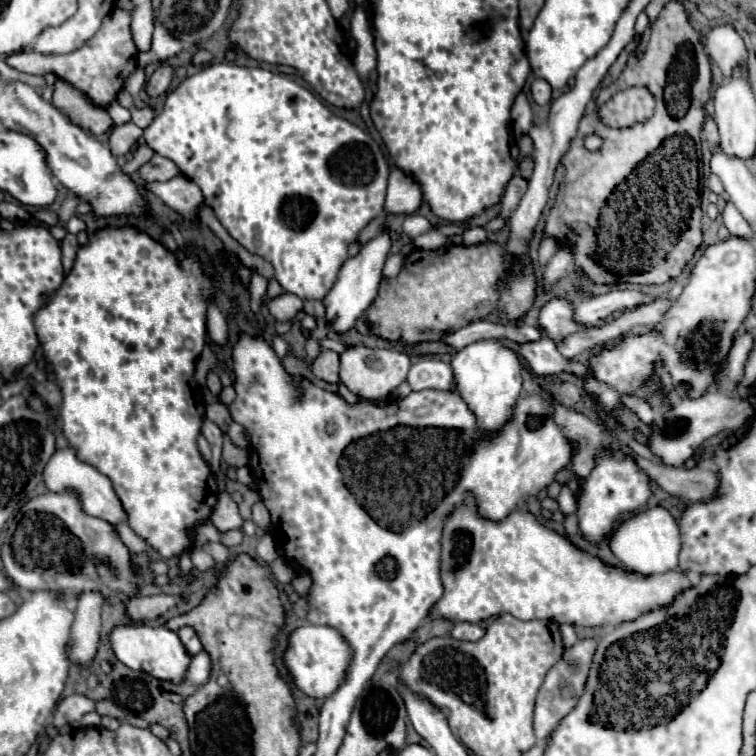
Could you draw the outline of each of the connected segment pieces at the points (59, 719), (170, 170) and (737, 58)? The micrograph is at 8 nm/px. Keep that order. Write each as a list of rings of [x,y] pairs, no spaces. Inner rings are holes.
[[[66,696],[58,702],[58,706],[54,710],[54,716],[52,716],[52,724],[56,728],[62,728],[64,724],[80,720],[86,712],[92,712],[94,706],[96,704],[86,696]]]
[[[154,154],[150,162],[146,162],[146,164],[142,164],[138,168],[138,176],[142,180],[146,180],[146,182],[154,182],[154,180],[166,182],[166,180],[178,176],[178,174],[180,174],[178,166],[172,160],[160,156],[160,154]]]
[[[718,26],[706,34],[706,46],[710,58],[722,70],[724,78],[732,74],[736,66],[744,66],[744,74],[748,74],[748,50],[744,40],[736,34],[732,26]]]

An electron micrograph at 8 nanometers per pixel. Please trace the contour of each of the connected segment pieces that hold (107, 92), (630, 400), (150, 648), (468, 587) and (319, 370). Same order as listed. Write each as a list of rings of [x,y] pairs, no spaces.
[[[114,8],[102,22],[100,30],[78,50],[70,54],[38,54],[32,50],[24,50],[18,54],[6,56],[6,62],[22,72],[28,74],[48,74],[54,72],[58,78],[70,82],[78,90],[82,90],[90,100],[100,106],[108,106],[116,100],[116,94],[122,90],[126,78],[136,70],[136,56],[138,48],[130,34],[130,12]]]
[[[626,394],[626,396],[622,396],[622,402],[624,402],[624,406],[628,406],[644,424],[652,424],[654,412],[652,412],[652,408],[650,408],[650,404],[648,404],[646,400],[642,400],[642,398],[634,396],[634,394]]]
[[[130,624],[130,626],[114,628],[110,634],[110,642],[112,642],[116,658],[124,662],[128,668],[146,672],[158,680],[166,680],[172,684],[184,682],[184,674],[188,670],[188,662],[192,660],[192,656],[184,650],[184,644],[180,642],[174,630],[168,630],[164,626],[152,628],[146,624]]]
[[[466,494],[464,500],[460,502],[460,506],[456,506],[456,510],[452,510],[452,514],[448,514],[448,518],[444,520],[442,526],[442,538],[440,538],[440,546],[442,546],[442,554],[440,554],[440,576],[442,576],[442,586],[444,586],[444,596],[440,598],[440,602],[436,602],[436,606],[432,606],[430,614],[434,618],[440,620],[450,620],[450,622],[470,622],[470,624],[478,624],[480,620],[486,620],[490,616],[498,616],[498,614],[512,614],[520,620],[554,620],[556,624],[572,624],[572,626],[588,626],[588,628],[596,628],[596,626],[616,626],[620,622],[632,622],[632,618],[638,618],[640,614],[646,614],[648,610],[658,610],[660,606],[672,606],[672,602],[676,600],[676,594],[686,592],[692,582],[690,578],[680,572],[680,570],[668,570],[664,574],[650,574],[650,576],[642,576],[636,574],[632,570],[624,570],[618,566],[610,566],[604,564],[598,556],[592,556],[588,552],[582,552],[576,544],[572,544],[566,536],[560,536],[558,532],[550,530],[548,526],[540,524],[538,518],[526,510],[526,508],[516,508],[512,510],[512,514],[508,514],[508,518],[502,518],[500,522],[492,522],[488,518],[484,518],[476,506],[476,498],[472,498],[472,494]]]
[[[324,350],[312,364],[312,374],[324,382],[336,384],[338,382],[338,366],[340,366],[340,356],[332,350]]]

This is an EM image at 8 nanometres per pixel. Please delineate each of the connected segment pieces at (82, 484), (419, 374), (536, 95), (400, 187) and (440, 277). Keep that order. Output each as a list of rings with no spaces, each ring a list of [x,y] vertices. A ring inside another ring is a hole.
[[[64,448],[64,450],[56,450],[54,452],[54,456],[50,458],[50,462],[44,468],[44,484],[52,492],[62,492],[66,488],[76,490],[78,496],[80,496],[80,500],[82,500],[82,508],[90,516],[102,518],[102,520],[112,522],[112,524],[120,524],[120,522],[126,522],[128,520],[118,494],[112,490],[110,478],[104,476],[104,474],[100,474],[94,466],[90,466],[86,462],[80,462],[76,458],[76,452],[72,448]]]
[[[426,358],[410,368],[408,382],[412,390],[454,390],[454,376],[450,364]]]
[[[536,78],[532,82],[532,98],[536,104],[548,104],[552,100],[552,86],[548,86],[548,82],[544,82],[542,78]]]
[[[400,168],[390,170],[388,178],[388,196],[386,196],[386,214],[412,214],[422,204],[422,190],[414,178],[404,174]]]
[[[478,244],[478,246],[468,246],[468,248],[458,248],[458,246],[444,246],[438,250],[412,250],[404,258],[404,266],[396,278],[384,278],[380,282],[380,290],[372,306],[368,308],[368,324],[370,324],[370,334],[390,340],[390,342],[406,342],[406,344],[418,344],[418,342],[430,342],[430,340],[440,340],[444,332],[454,332],[462,326],[468,326],[476,320],[486,318],[496,304],[498,304],[498,294],[496,294],[496,282],[506,274],[510,256],[504,252],[504,246],[500,244]]]

